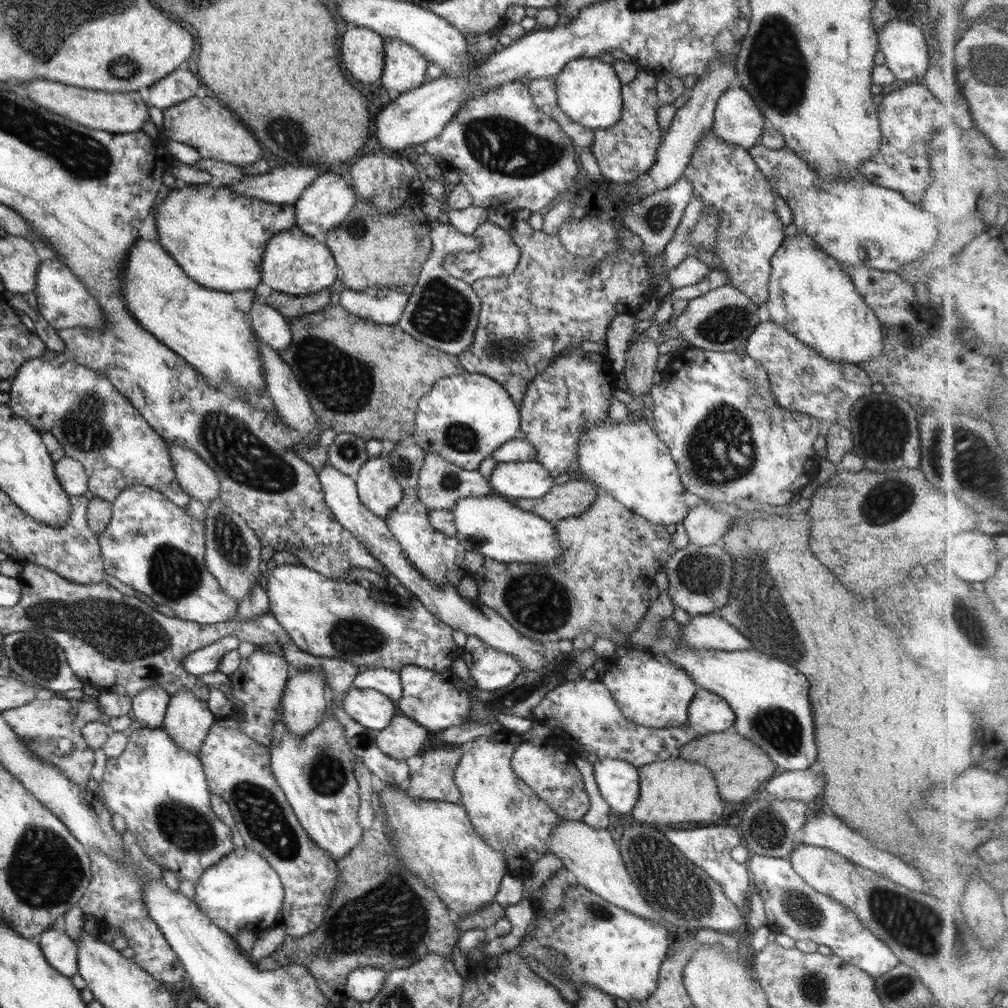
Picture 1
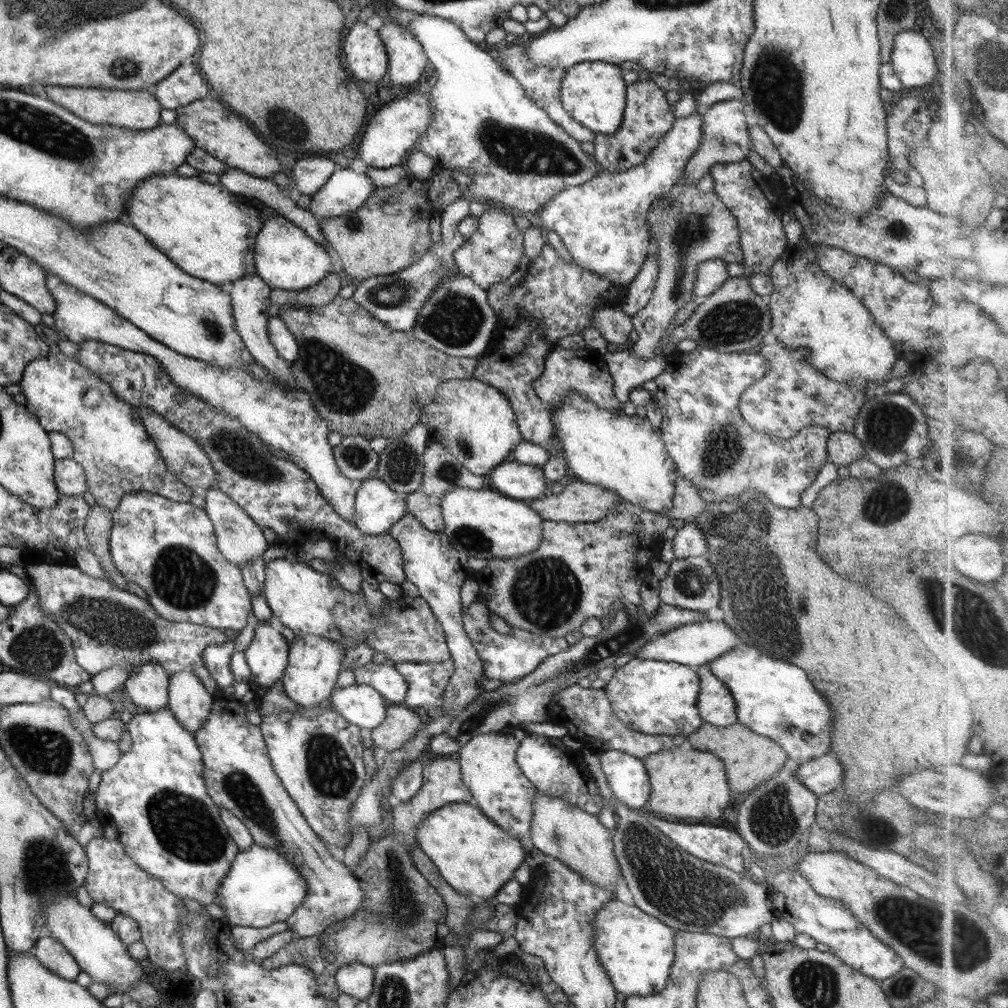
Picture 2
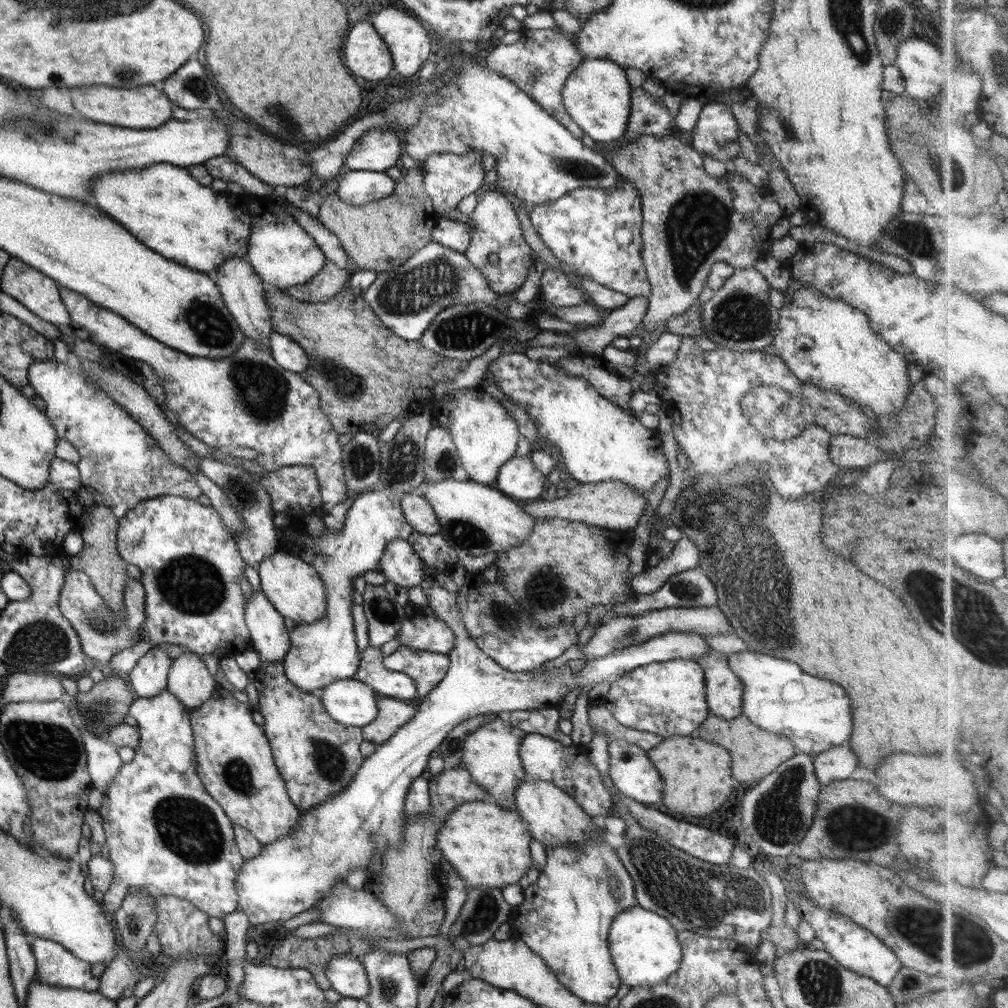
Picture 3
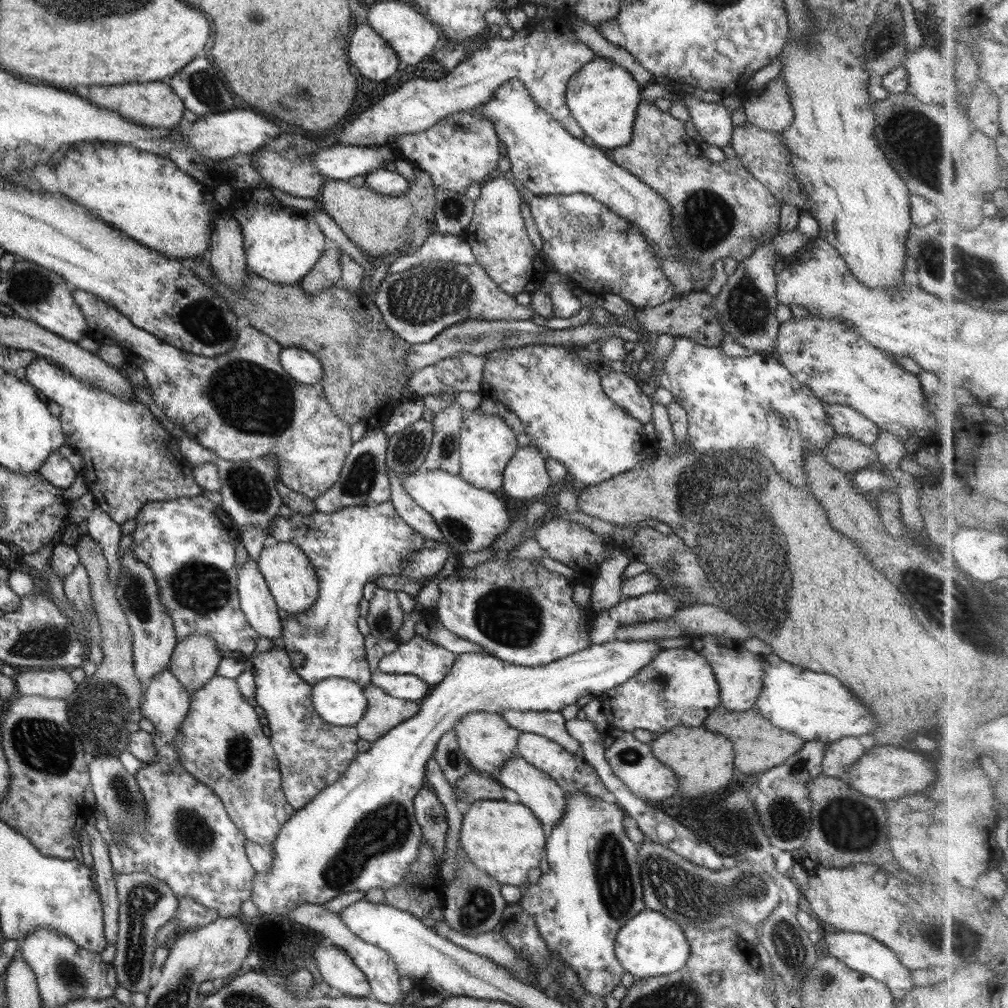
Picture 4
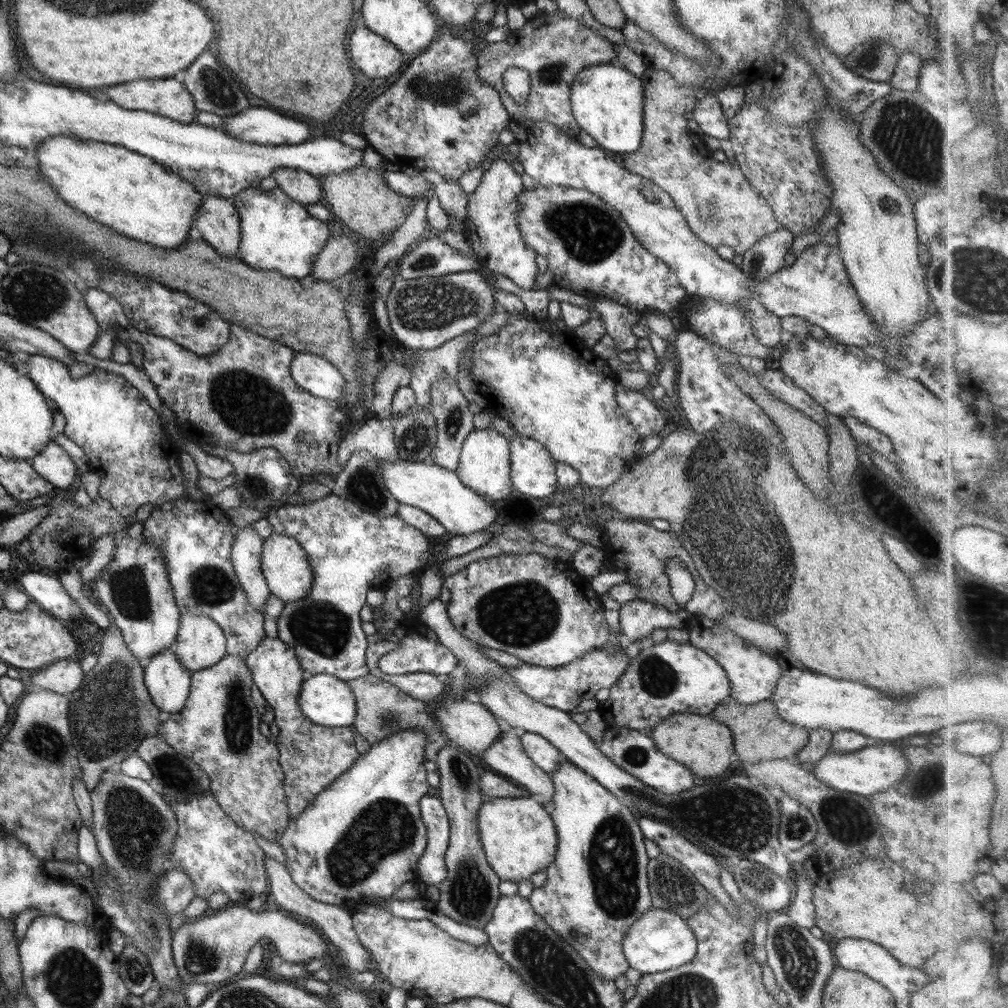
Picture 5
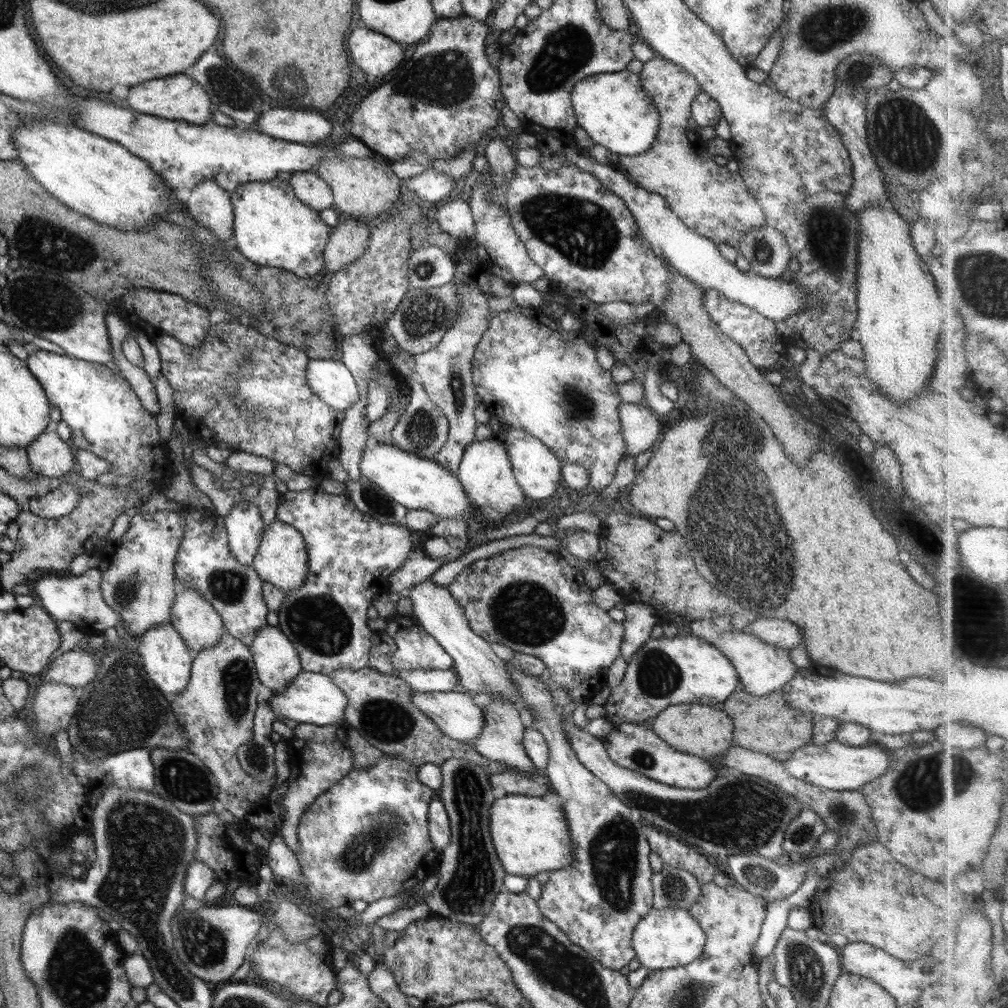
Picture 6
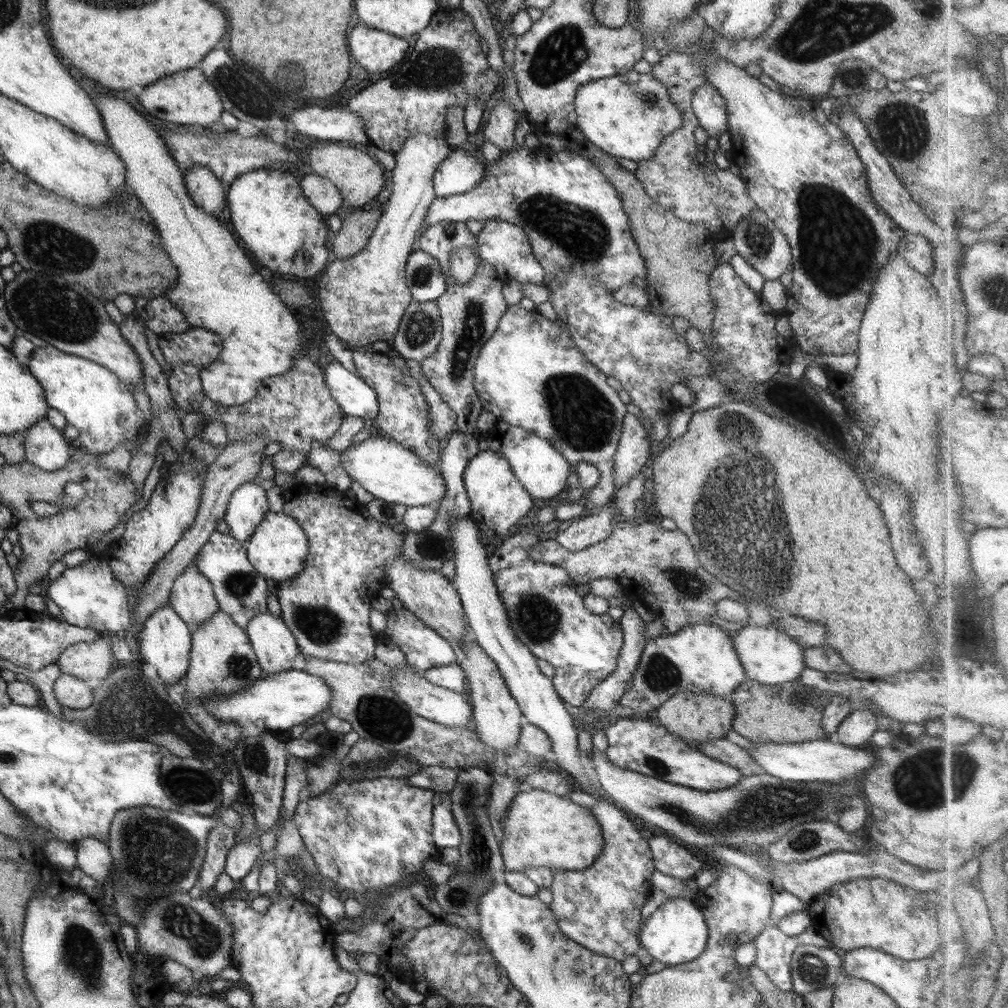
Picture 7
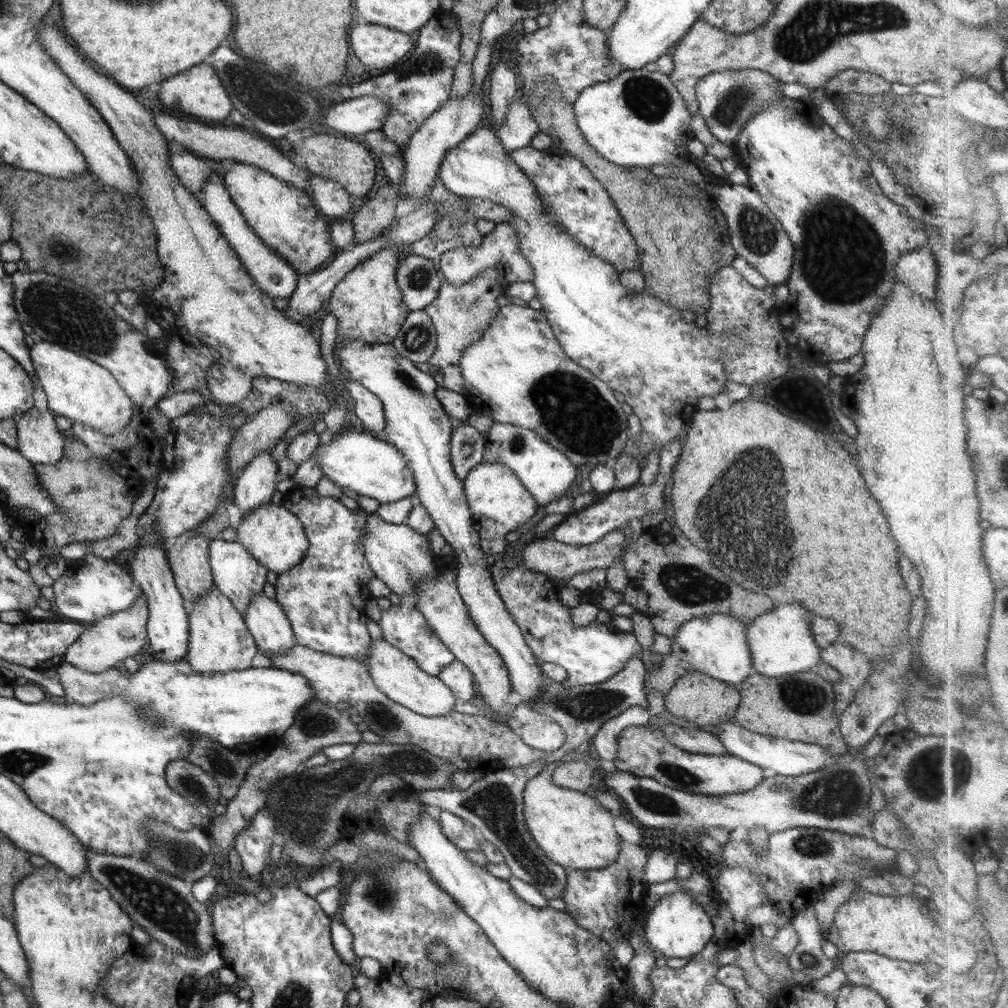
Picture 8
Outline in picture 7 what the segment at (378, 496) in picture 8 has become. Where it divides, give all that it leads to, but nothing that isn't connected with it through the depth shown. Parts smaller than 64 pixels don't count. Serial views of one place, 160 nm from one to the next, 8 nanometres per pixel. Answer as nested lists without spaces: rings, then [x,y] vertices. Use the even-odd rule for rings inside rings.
[[[380,434],[352,444],[342,452],[341,461],[351,480],[356,480],[365,491],[380,500],[419,507],[437,506],[444,499],[446,486],[440,471],[425,465],[415,452],[388,436]]]

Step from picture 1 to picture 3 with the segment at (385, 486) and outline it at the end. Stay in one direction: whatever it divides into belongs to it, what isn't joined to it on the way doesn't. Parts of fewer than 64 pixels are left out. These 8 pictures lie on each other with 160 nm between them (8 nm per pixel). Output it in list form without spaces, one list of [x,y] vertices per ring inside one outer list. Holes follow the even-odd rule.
[[[384,488],[374,490],[374,492],[364,492],[364,494],[357,496],[346,512],[344,527],[340,532],[330,531],[326,528],[322,537],[312,537],[301,526],[295,526],[295,529],[298,531],[298,537],[281,541],[281,547],[305,560],[317,570],[318,576],[323,580],[325,586],[327,613],[322,620],[317,620],[310,625],[300,622],[294,626],[293,631],[289,632],[290,648],[282,661],[285,675],[292,684],[295,684],[301,691],[307,691],[308,694],[319,693],[321,688],[332,684],[332,681],[350,679],[359,667],[360,658],[358,657],[356,634],[351,615],[351,606],[354,604],[351,597],[352,589],[354,589],[353,578],[362,577],[363,572],[366,571],[376,571],[386,545],[396,539],[408,540],[414,530],[402,512],[398,497]],[[306,537],[314,539],[318,547],[304,545],[303,540]]]

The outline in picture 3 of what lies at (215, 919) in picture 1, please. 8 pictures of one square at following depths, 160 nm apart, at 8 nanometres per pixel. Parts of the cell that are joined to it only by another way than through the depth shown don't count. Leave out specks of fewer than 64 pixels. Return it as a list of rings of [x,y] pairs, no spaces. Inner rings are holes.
[[[414,531],[407,540],[414,552],[423,560],[424,576],[420,581],[419,588],[421,593],[428,596],[428,607],[433,613],[445,621],[450,630],[454,632],[455,641],[453,649],[447,654],[449,656],[449,667],[446,676],[428,693],[428,696],[420,702],[415,702],[417,714],[412,720],[401,725],[400,728],[384,744],[377,745],[376,750],[364,759],[358,772],[354,775],[354,780],[348,788],[338,792],[336,796],[328,797],[324,804],[317,804],[314,808],[302,811],[296,829],[288,833],[288,837],[264,845],[261,854],[252,860],[245,860],[240,869],[239,875],[235,878],[236,895],[238,895],[237,909],[243,910],[247,919],[252,925],[264,924],[270,921],[285,921],[298,916],[301,912],[306,912],[317,906],[324,900],[324,896],[332,890],[335,882],[342,881],[345,875],[354,870],[362,868],[367,870],[372,863],[373,856],[377,853],[380,858],[384,852],[388,852],[388,847],[395,847],[402,842],[402,832],[404,832],[405,818],[405,798],[410,788],[410,783],[420,776],[426,776],[428,760],[432,753],[438,750],[441,742],[445,740],[448,733],[464,720],[471,719],[480,715],[507,716],[512,711],[525,711],[544,707],[550,707],[556,702],[562,702],[565,695],[573,688],[584,686],[587,682],[596,684],[597,682],[607,681],[612,684],[623,674],[633,671],[647,664],[659,663],[668,660],[698,660],[711,648],[706,643],[704,636],[698,634],[688,634],[686,632],[668,632],[668,634],[655,636],[642,644],[635,644],[628,648],[615,650],[608,656],[601,656],[596,660],[586,662],[578,679],[573,677],[570,667],[566,664],[561,668],[553,668],[546,671],[540,677],[532,677],[529,672],[510,672],[504,670],[490,656],[473,641],[462,626],[461,616],[457,607],[457,598],[462,585],[460,580],[460,556],[451,547],[444,537],[438,533],[435,535],[422,534]]]

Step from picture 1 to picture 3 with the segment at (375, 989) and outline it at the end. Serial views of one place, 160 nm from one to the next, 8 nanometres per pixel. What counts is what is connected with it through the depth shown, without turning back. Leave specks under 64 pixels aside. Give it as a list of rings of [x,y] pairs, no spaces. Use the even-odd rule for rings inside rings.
[[[335,954],[325,967],[325,977],[331,982],[331,988],[343,997],[366,998],[370,994],[370,985],[367,974],[359,958],[350,954]]]

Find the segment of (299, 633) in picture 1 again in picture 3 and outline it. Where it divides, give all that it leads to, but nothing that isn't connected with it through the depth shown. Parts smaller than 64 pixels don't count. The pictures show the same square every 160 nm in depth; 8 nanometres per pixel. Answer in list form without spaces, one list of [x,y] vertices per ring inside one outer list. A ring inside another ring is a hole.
[[[280,547],[268,558],[261,560],[261,563],[257,565],[257,571],[261,580],[261,591],[282,616],[291,618],[295,623],[304,622],[308,625],[326,616],[327,596],[323,580],[318,576],[317,570],[305,560]],[[408,601],[404,612],[401,630],[395,636],[401,646],[444,655],[453,649],[454,632],[432,609]]]

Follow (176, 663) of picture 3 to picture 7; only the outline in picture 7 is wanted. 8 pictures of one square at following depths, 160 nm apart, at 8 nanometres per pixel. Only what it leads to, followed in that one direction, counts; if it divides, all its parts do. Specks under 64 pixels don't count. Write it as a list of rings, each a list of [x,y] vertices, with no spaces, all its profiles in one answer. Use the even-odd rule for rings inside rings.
[[[195,561],[174,581],[168,605],[192,631],[219,611],[212,585],[195,567]]]

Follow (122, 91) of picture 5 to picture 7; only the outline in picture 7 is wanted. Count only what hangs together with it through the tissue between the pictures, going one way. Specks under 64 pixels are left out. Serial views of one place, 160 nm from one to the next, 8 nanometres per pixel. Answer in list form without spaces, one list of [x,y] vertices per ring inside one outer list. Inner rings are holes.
[[[190,68],[188,72],[176,72],[168,78],[158,80],[156,84],[148,86],[140,96],[138,96],[142,108],[160,118],[160,120],[168,120],[176,124],[198,124],[198,126],[212,126],[219,124],[220,115],[224,111],[222,101],[218,92],[210,80],[196,68]]]

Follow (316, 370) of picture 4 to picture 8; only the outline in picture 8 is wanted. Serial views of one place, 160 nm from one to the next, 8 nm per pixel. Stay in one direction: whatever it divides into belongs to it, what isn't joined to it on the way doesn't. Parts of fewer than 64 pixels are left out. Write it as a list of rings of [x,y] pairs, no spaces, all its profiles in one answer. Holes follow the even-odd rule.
[[[342,379],[350,398],[354,400],[354,414],[370,434],[379,436],[386,426],[382,401],[356,380]]]

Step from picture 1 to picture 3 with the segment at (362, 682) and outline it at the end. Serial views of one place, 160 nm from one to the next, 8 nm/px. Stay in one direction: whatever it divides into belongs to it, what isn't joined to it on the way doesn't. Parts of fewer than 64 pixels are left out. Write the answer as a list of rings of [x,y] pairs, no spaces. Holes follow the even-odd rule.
[[[369,644],[355,672],[356,680],[367,684],[378,695],[415,702],[417,690],[412,677],[403,672],[388,670],[384,666],[383,657],[379,648]]]

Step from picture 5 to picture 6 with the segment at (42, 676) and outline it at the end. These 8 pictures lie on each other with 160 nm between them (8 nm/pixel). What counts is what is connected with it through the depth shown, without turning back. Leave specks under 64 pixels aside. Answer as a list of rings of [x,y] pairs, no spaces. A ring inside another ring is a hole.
[[[86,646],[59,655],[45,672],[49,682],[67,684],[72,688],[88,685],[96,674],[98,674],[98,661]]]

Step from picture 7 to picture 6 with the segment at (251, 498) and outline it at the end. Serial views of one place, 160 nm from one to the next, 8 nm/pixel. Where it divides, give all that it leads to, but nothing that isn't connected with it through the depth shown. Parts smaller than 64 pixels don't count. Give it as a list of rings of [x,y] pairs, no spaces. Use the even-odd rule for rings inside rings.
[[[239,501],[222,519],[231,553],[240,564],[252,564],[266,527],[259,508],[251,501]]]

